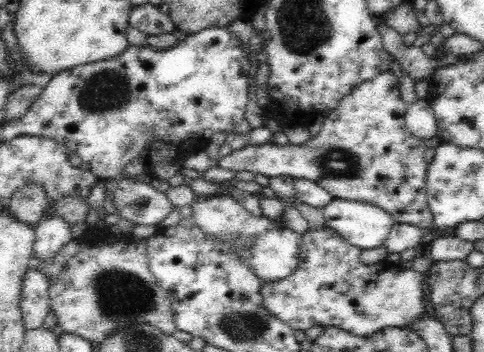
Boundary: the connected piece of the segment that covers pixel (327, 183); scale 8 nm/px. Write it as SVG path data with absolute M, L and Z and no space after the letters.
M392 72L375 76L371 81L360 83L344 97L340 104L325 117L320 133L300 146L290 145L280 138L263 145L248 145L232 151L228 156L217 159L216 167L240 173L252 172L254 175L305 179L324 188L333 198L348 201L372 203L386 210L397 223L414 224L421 229L433 226L434 217L427 201L427 170L424 162L426 141L412 136L405 125L406 105L400 97L400 80Z

